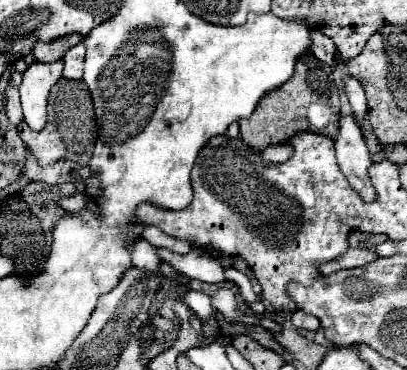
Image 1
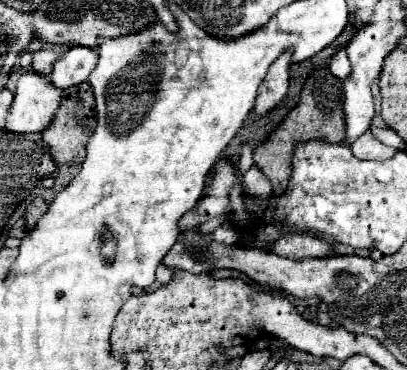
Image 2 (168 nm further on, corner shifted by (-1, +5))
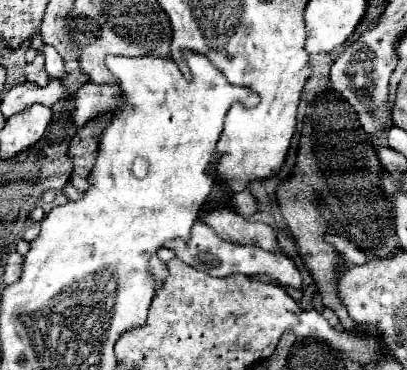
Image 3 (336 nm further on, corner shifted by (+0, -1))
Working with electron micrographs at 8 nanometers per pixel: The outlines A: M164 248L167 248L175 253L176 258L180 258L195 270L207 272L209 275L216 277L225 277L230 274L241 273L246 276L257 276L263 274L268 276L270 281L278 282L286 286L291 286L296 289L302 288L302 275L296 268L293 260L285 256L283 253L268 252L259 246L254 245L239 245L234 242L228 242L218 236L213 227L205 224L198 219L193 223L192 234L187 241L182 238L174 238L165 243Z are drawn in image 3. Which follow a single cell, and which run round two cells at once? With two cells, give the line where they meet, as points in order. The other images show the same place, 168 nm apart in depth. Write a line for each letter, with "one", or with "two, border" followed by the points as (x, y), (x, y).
A: one

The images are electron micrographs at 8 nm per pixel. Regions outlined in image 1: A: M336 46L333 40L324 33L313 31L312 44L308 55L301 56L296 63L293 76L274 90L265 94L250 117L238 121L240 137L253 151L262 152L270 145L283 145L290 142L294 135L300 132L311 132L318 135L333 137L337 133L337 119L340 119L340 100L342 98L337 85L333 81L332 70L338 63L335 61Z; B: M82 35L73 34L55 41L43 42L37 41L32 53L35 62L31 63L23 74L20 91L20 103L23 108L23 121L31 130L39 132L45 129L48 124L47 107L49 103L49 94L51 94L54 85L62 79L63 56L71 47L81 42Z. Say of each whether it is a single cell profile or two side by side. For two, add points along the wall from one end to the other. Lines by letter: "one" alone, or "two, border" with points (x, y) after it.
A: two, border (309, 52), (321, 61), (332, 69)
B: two, border (62, 60), (48, 62), (35, 62)

